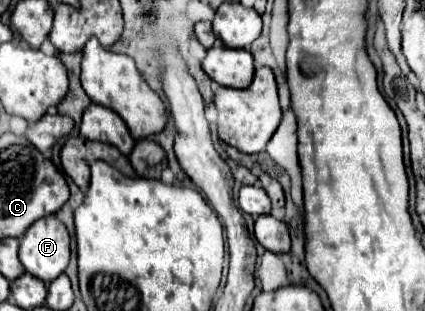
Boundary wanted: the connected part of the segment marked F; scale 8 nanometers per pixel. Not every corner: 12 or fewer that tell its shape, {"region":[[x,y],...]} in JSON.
{"region":[[55,215],[21,237],[21,263],[51,283],[67,269],[69,231]]}

